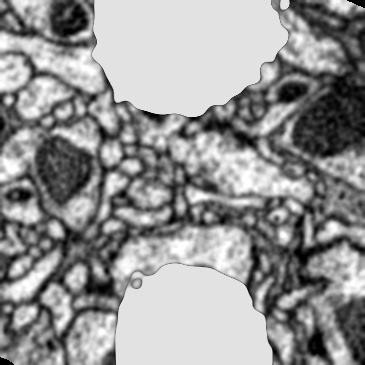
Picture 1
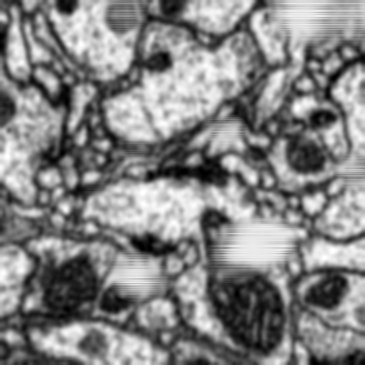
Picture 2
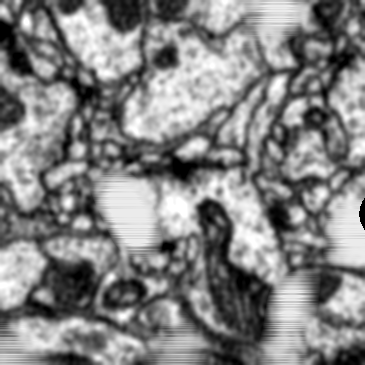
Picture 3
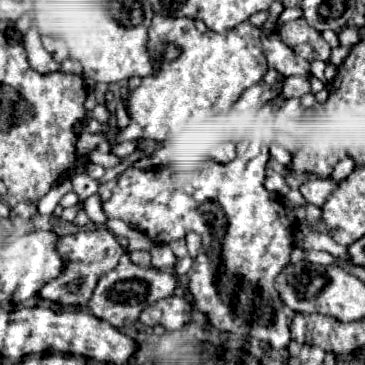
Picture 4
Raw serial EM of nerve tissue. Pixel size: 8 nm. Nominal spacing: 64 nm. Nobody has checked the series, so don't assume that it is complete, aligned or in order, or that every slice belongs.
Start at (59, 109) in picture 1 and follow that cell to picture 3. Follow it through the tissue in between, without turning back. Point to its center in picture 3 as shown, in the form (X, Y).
(315, 198)

